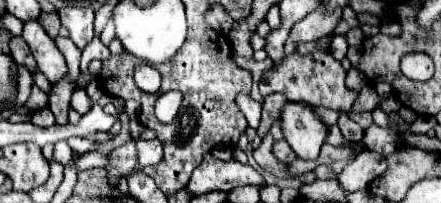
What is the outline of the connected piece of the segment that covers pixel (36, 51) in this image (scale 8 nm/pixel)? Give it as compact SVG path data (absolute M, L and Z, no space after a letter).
M27 22L23 28L25 42L29 44L39 70L47 76L47 80L51 84L57 84L59 80L63 80L67 76L67 64L63 54L59 52L59 48L55 46L55 42L47 36L47 32L41 28L39 22Z

